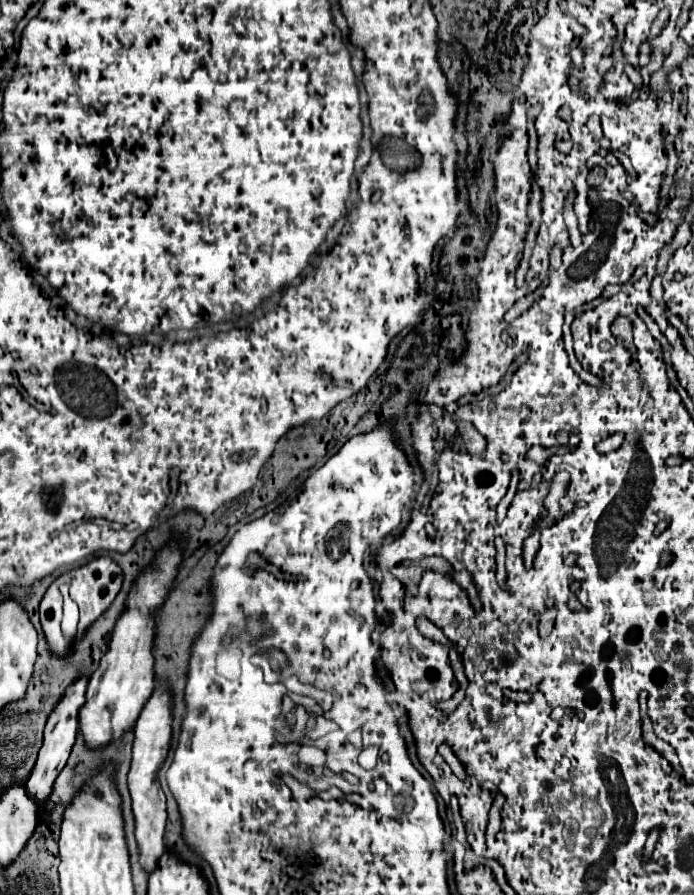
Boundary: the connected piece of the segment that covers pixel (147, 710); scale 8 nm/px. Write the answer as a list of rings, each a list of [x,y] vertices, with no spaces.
[[[158,685],[144,705],[138,723],[134,727],[134,745],[132,745],[132,763],[128,773],[128,789],[132,797],[132,813],[134,813],[134,835],[140,851],[142,869],[150,875],[158,869],[158,859],[166,853],[164,845],[164,825],[166,825],[166,797],[160,789],[156,779],[158,769],[162,767],[168,747],[170,747],[170,733],[172,733],[172,715],[170,715],[170,695],[168,691]]]

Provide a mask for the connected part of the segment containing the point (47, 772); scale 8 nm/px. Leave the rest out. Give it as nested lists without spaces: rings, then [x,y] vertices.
[[[78,679],[70,691],[66,691],[64,699],[56,705],[56,709],[52,711],[52,715],[48,717],[46,729],[44,729],[44,743],[42,749],[38,753],[38,761],[26,781],[26,793],[34,799],[36,807],[38,807],[38,815],[42,813],[42,809],[46,807],[46,799],[50,799],[50,787],[54,785],[54,779],[60,775],[62,767],[68,761],[68,755],[72,751],[72,745],[76,741],[76,731],[78,731],[78,709],[84,705],[84,693],[86,693],[86,683],[88,679]]]

